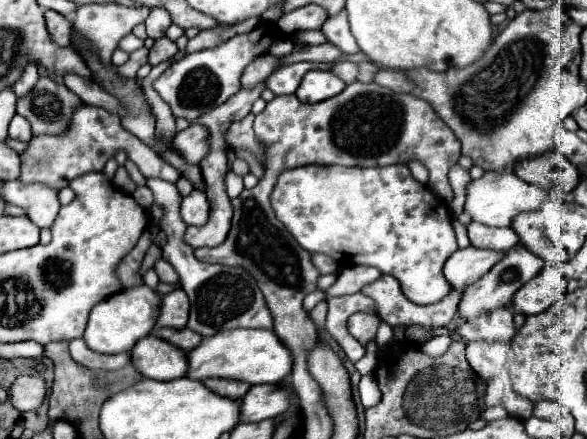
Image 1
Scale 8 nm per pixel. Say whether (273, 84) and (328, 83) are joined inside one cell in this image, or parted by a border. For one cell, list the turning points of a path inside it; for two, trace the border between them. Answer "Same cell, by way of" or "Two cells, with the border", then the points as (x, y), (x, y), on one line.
Two cells, with the border (295, 94), (296, 90), (300, 87), (302, 78), (308, 72), (311, 72), (315, 69), (331, 71)

